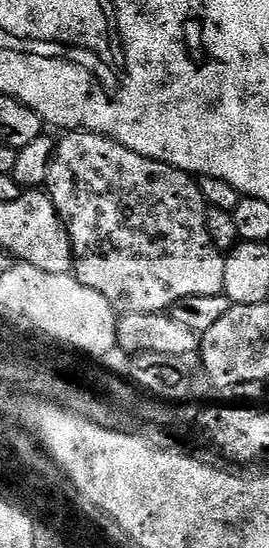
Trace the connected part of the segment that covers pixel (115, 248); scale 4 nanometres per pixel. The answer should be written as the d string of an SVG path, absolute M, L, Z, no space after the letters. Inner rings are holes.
M68 131L64 138L56 141L56 153L50 163L50 171L46 175L43 188L48 198L54 203L62 223L68 228L70 243L72 244L72 263L74 275L86 287L98 291L98 295L112 304L117 314L122 313L162 313L171 310L178 299L187 297L201 297L202 295L218 295L224 291L226 279L226 267L224 266L225 254L210 239L210 231L206 231L206 215L209 208L204 204L204 196L200 190L197 178L192 174L175 169L173 165L167 165L154 159L146 159L126 146L118 144L113 137L106 137L103 133L89 133L87 131Z

